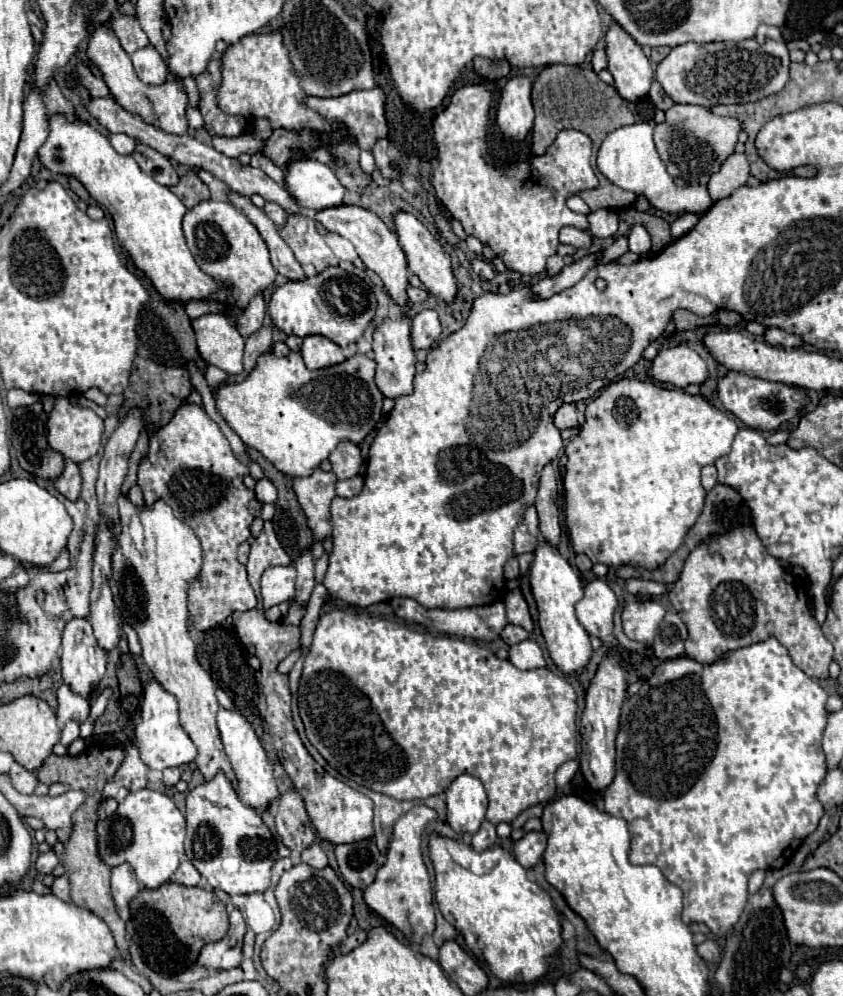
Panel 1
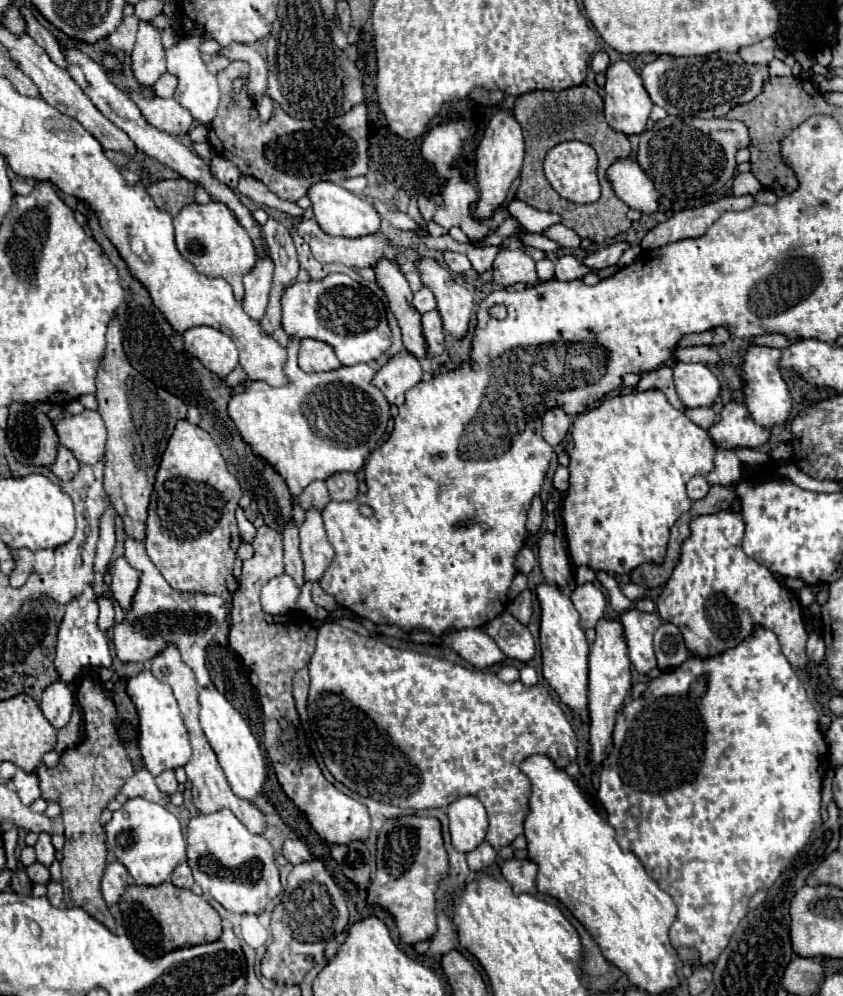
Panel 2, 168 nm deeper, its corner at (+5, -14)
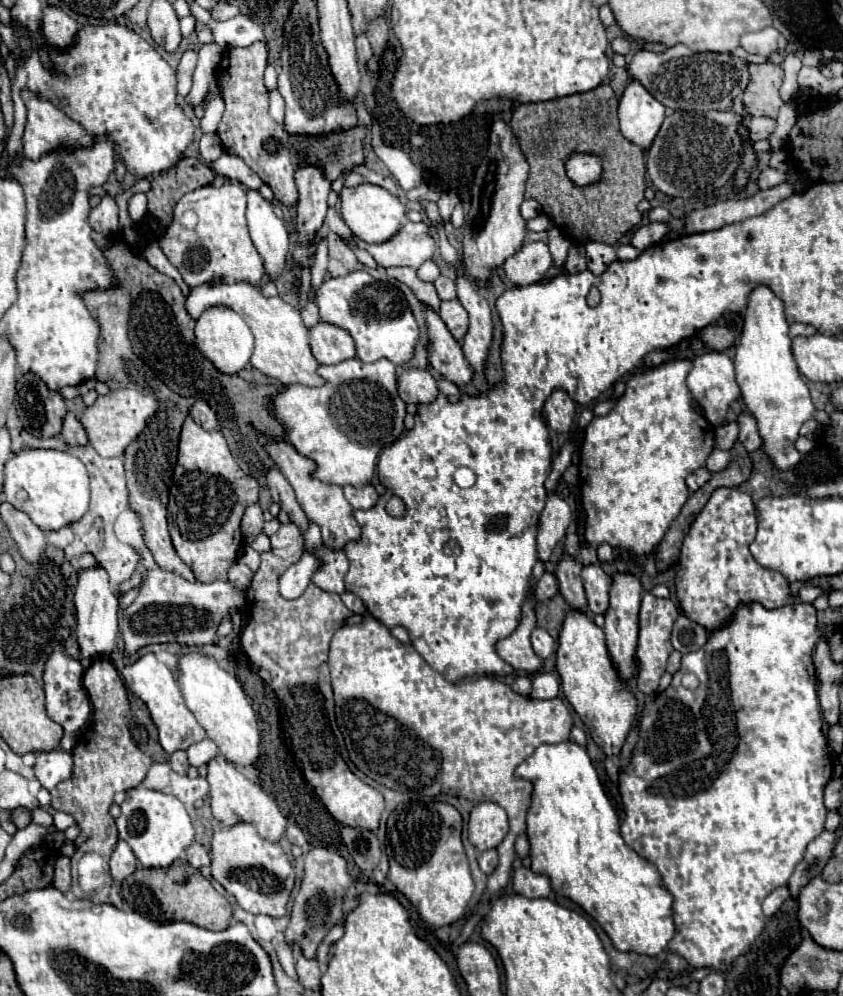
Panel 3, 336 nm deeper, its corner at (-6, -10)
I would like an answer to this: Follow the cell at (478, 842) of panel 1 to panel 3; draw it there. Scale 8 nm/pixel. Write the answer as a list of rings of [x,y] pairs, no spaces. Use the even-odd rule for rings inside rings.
[[[492,848],[492,850],[484,850],[480,856],[478,856],[478,864],[482,868],[484,874],[492,874],[492,870],[496,868],[498,864],[498,852]]]

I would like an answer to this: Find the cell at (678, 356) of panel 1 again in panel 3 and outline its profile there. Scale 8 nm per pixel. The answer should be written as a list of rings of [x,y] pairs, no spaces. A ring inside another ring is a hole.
[[[704,352],[698,354],[692,360],[692,370],[686,378],[686,384],[694,396],[694,400],[704,408],[706,418],[712,426],[724,426],[726,424],[726,412],[730,402],[734,402],[740,396],[740,386],[734,376],[734,362],[724,352]]]

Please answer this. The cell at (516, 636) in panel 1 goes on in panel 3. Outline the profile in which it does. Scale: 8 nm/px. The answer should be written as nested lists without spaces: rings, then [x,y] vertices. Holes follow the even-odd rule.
[[[534,628],[530,640],[532,640],[534,652],[536,652],[540,658],[548,658],[548,656],[552,654],[552,650],[554,650],[554,640],[552,640],[552,636],[550,636],[544,628]]]

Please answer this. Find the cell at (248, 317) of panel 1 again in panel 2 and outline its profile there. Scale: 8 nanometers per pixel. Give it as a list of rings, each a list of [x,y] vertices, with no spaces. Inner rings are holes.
[[[269,254],[257,256],[253,270],[249,270],[249,274],[245,274],[245,278],[243,278],[243,282],[245,282],[243,308],[255,320],[261,320],[265,314],[269,290],[271,290],[271,278],[273,278],[273,260]]]

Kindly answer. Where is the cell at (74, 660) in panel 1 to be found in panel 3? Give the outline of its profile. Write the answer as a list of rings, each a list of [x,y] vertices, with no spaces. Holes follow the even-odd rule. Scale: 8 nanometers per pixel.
[[[100,566],[94,570],[82,570],[82,574],[78,576],[74,606],[76,606],[76,640],[80,646],[80,660],[114,652],[118,648],[116,646],[118,598],[112,592],[112,586],[108,582],[108,574]]]

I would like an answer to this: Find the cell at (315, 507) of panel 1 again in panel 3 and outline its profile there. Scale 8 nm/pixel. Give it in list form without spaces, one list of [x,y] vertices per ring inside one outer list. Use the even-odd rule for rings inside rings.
[[[318,546],[312,550],[314,556],[320,556],[320,568],[314,572],[312,582],[326,592],[342,594],[344,588],[344,574],[348,572],[348,558],[342,550],[332,550],[328,546]]]

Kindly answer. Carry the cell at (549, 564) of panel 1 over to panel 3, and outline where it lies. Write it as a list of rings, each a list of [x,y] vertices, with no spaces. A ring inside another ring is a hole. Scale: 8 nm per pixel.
[[[580,610],[566,614],[556,650],[556,670],[562,680],[562,690],[576,714],[588,726],[594,742],[608,754],[620,754],[628,736],[630,724],[636,716],[636,698],[626,692],[626,684],[618,678],[616,668],[608,656],[604,632]]]

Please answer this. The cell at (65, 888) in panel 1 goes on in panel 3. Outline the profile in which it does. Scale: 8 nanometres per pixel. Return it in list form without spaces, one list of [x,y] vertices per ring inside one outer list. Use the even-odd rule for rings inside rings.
[[[60,856],[56,860],[56,874],[54,874],[54,886],[60,890],[60,892],[68,892],[70,890],[70,882],[72,882],[72,876],[70,876],[70,858],[66,856]]]

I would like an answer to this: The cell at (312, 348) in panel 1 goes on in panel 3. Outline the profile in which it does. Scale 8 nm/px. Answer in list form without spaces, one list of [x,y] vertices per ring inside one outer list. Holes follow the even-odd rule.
[[[318,322],[314,328],[310,328],[310,348],[314,358],[320,364],[328,366],[340,364],[356,356],[352,336],[346,330],[324,322]]]

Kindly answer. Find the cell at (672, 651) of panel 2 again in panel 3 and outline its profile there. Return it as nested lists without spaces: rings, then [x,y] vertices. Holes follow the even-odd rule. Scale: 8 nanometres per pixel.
[[[680,614],[678,620],[674,622],[670,640],[672,640],[674,650],[678,650],[682,654],[690,654],[694,650],[700,650],[708,642],[708,632],[700,624],[696,624],[696,622],[688,620],[684,614]]]

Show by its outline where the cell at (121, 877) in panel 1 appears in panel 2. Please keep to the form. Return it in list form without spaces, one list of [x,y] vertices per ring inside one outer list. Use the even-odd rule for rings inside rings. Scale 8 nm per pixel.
[[[117,858],[109,860],[105,874],[103,874],[103,880],[101,880],[101,892],[103,892],[105,902],[109,906],[117,904],[129,882],[131,882],[131,878],[129,878],[129,872],[125,870],[125,866],[121,862],[117,862]]]

